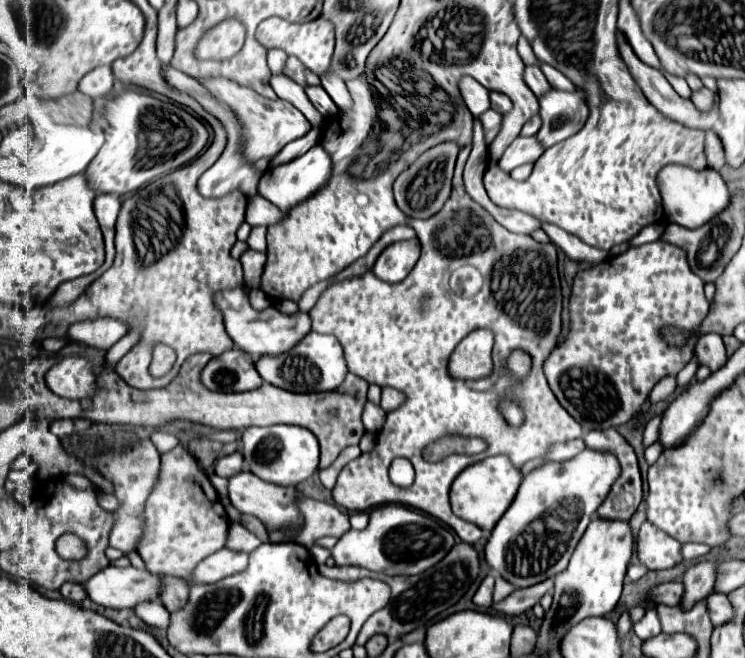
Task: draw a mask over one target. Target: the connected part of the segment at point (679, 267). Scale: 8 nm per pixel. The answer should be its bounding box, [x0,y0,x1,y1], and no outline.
[544,240,710,432]

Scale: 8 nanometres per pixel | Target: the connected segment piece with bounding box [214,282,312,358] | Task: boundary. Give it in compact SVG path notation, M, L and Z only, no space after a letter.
M242 282L240 286L232 290L222 290L214 294L214 306L222 312L224 326L228 336L234 340L234 344L248 352L252 358L258 358L262 354L280 354L290 350L298 340L302 340L310 332L310 314L308 312L298 312L294 316L282 314L278 308L268 306L266 310L254 310L248 302L248 284Z

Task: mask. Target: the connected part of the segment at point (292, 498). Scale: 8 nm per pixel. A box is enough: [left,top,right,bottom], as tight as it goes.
[228,472,302,528]

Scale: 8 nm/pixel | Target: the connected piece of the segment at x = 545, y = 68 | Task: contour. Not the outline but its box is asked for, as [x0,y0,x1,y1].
[540,64,576,90]

